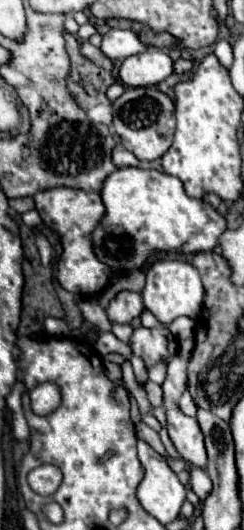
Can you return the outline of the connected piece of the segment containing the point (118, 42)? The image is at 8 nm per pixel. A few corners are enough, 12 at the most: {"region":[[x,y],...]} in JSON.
{"region":[[111,28],[101,52],[111,60],[139,54],[147,44],[133,30]]}

